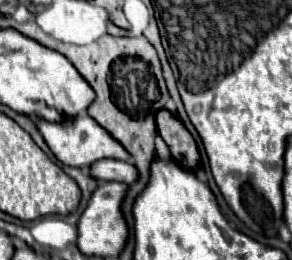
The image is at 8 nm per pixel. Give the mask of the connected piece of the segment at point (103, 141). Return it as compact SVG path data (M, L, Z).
M79 114L73 120L61 122L61 124L51 124L45 120L37 120L37 128L43 134L47 146L51 148L51 152L55 154L55 158L65 164L65 166L73 166L73 168L85 168L91 166L97 160L103 158L115 158L115 160L131 160L131 154L123 148L121 142L117 142L103 126L99 126L89 114Z

